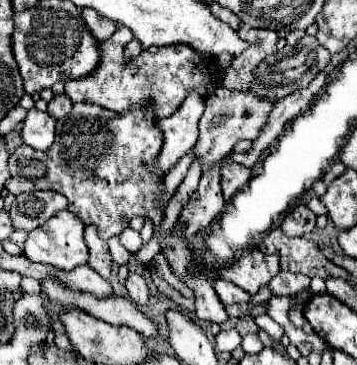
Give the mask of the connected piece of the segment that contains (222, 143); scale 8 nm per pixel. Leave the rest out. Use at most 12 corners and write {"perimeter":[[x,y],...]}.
{"perimeter":[[210,86],[196,156],[208,170],[256,140],[274,102]]}

